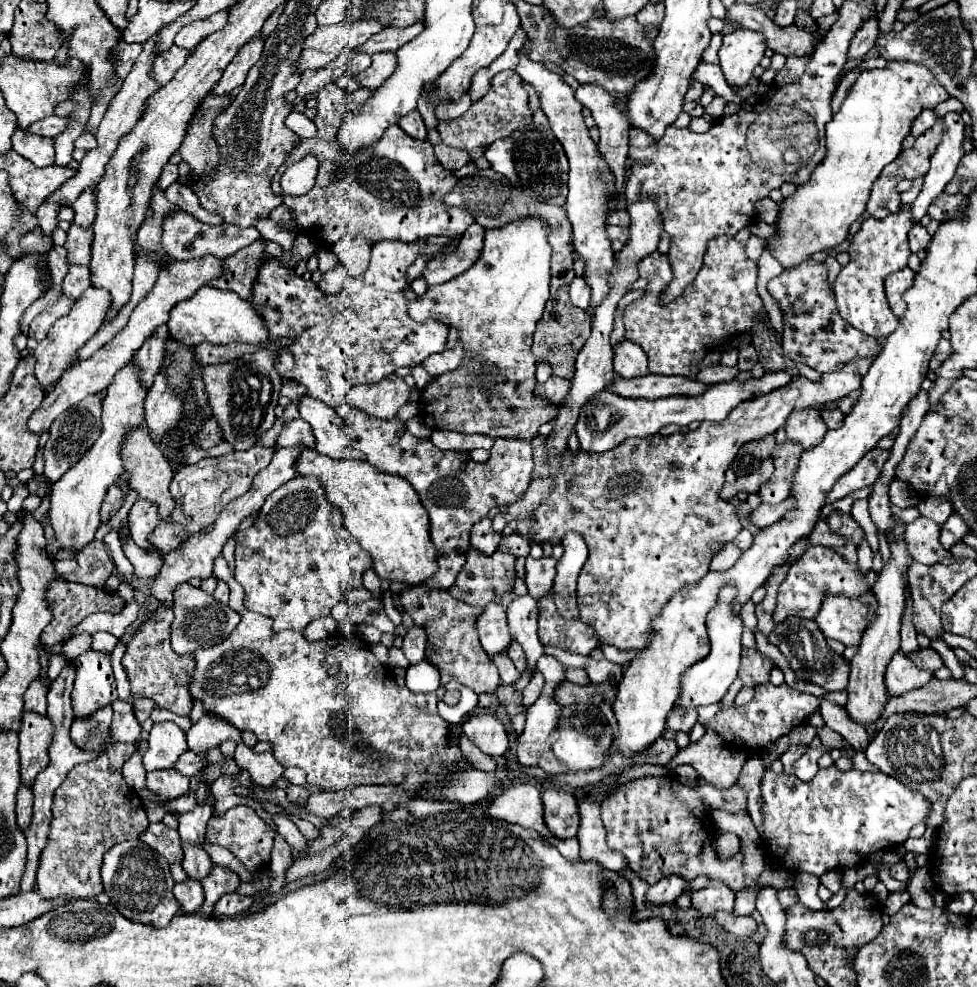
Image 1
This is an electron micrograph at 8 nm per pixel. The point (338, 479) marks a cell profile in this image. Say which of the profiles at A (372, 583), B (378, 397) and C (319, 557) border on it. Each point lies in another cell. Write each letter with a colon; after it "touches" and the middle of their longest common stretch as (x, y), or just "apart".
A: touches (376, 573)
B: apart
C: touches (342, 515)

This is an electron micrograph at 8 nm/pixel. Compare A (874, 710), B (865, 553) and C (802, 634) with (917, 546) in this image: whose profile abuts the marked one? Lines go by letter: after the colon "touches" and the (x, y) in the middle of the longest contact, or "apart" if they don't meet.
A: touches (905, 545)
B: apart
C: apart

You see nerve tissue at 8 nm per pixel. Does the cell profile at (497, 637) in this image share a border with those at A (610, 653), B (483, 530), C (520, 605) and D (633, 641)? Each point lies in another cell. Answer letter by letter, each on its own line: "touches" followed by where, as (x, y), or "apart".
A: apart
B: apart
C: touches (508, 627)
D: apart

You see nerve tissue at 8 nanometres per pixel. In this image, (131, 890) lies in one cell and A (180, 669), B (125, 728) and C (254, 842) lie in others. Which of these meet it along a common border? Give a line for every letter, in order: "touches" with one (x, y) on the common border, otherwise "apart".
A: apart
B: apart
C: apart

